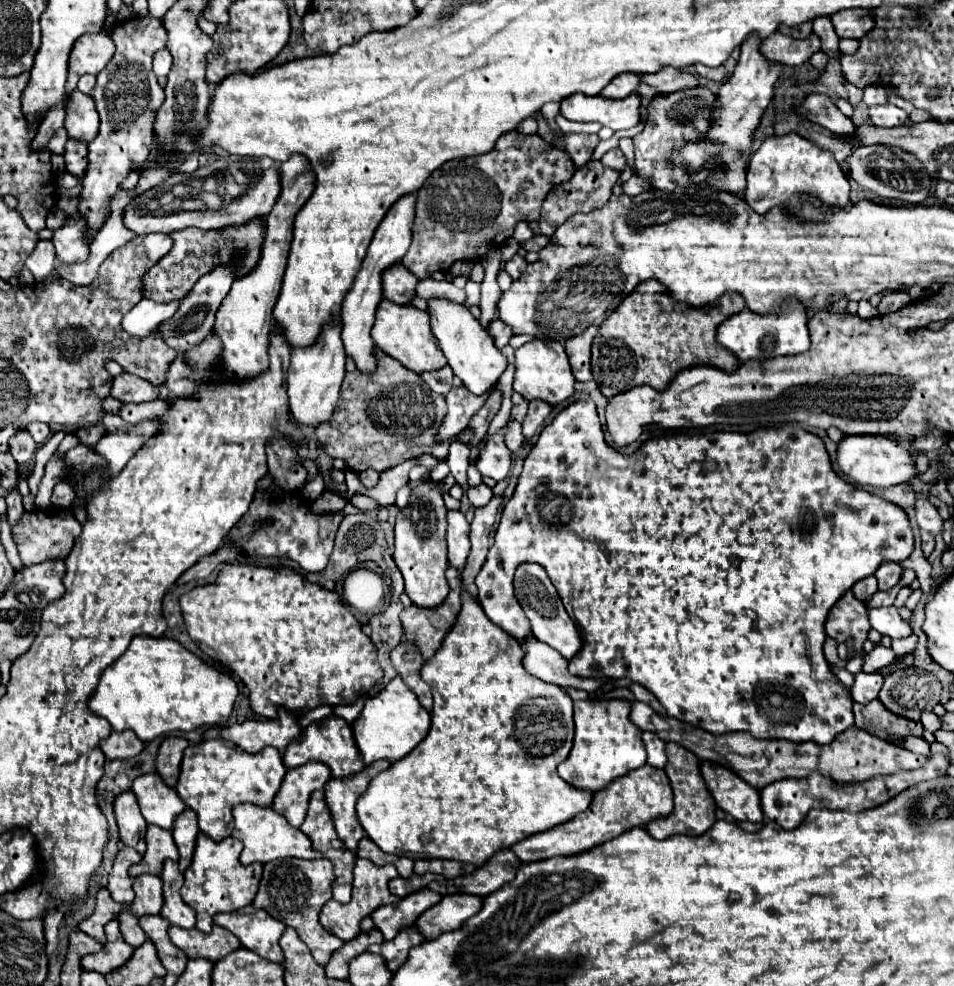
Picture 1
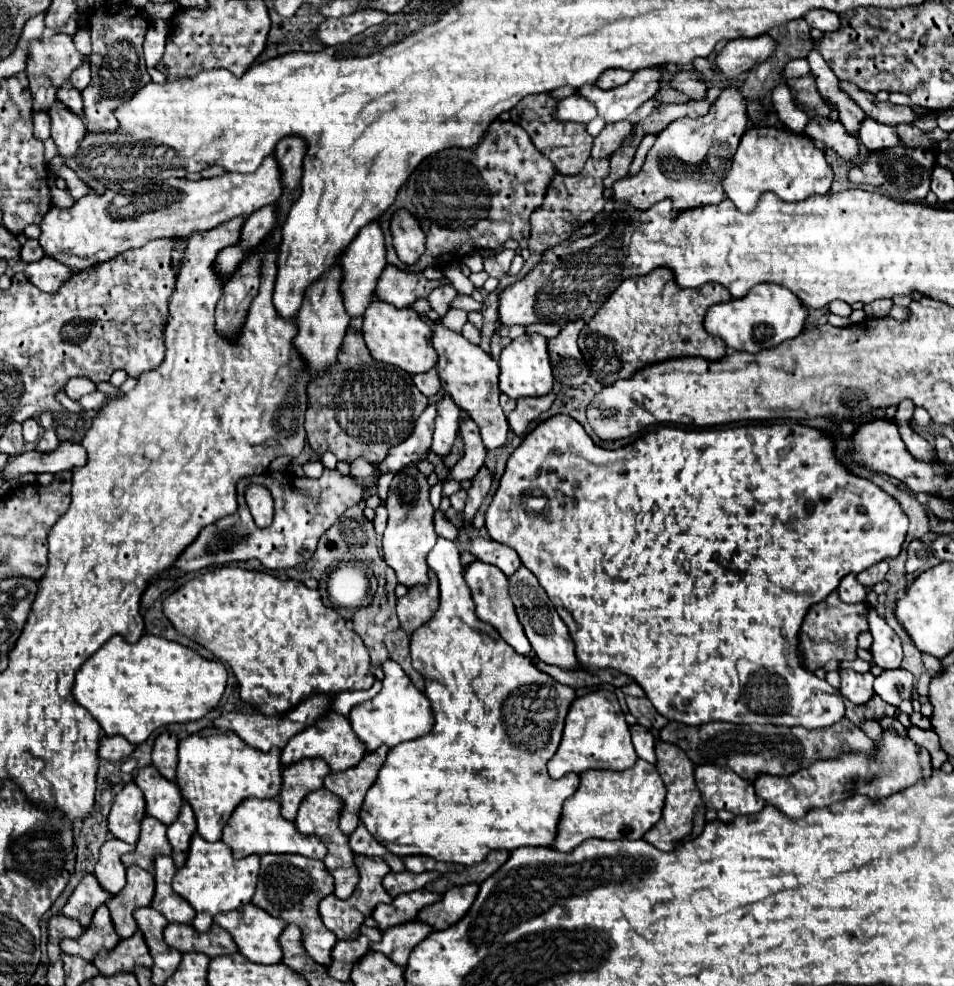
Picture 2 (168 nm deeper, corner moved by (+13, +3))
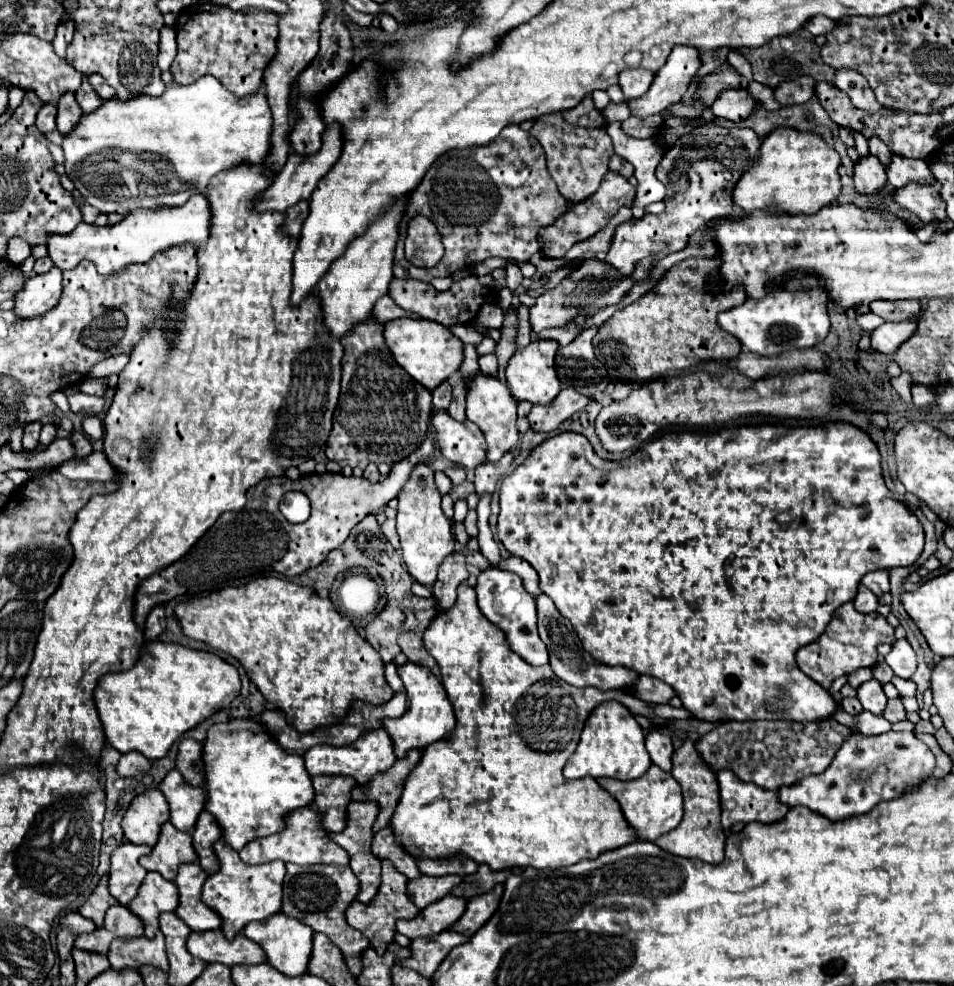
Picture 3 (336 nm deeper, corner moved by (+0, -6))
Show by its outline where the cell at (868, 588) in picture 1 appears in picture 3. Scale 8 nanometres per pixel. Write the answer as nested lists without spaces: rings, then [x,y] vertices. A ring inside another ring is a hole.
[[[864,585],[858,587],[858,595],[854,599],[854,607],[862,613],[874,613],[878,607],[878,597],[874,597]]]

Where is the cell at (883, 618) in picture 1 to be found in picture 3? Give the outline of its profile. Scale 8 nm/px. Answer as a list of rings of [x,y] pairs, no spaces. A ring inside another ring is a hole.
[[[898,639],[892,645],[892,651],[886,655],[886,663],[894,671],[894,675],[902,679],[910,679],[916,671],[916,653],[906,639]]]

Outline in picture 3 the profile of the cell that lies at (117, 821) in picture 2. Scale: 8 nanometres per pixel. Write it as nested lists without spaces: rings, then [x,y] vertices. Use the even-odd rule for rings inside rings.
[[[148,789],[142,795],[134,797],[128,811],[122,819],[124,837],[134,845],[154,847],[160,825],[170,817],[168,803],[158,789]]]

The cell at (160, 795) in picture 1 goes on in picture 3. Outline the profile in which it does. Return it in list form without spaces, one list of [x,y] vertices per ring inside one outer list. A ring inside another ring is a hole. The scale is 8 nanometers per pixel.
[[[172,769],[158,789],[164,793],[168,805],[170,805],[170,823],[184,833],[192,833],[194,823],[198,819],[198,813],[204,809],[206,793],[204,787],[190,787],[182,775]]]

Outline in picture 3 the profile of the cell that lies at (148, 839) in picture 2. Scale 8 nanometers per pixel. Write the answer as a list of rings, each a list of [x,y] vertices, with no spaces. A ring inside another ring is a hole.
[[[170,821],[162,825],[160,837],[148,857],[140,859],[140,865],[146,871],[158,871],[164,879],[174,881],[180,863],[192,863],[196,851],[192,847],[192,837],[178,831]]]

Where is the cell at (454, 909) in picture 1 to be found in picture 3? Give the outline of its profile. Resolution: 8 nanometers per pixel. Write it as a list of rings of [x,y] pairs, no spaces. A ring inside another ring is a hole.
[[[496,885],[492,891],[488,891],[484,895],[478,895],[478,897],[472,897],[466,905],[464,915],[450,929],[472,937],[496,911],[496,907],[500,903],[500,897],[502,897],[502,889],[504,889],[502,885]]]

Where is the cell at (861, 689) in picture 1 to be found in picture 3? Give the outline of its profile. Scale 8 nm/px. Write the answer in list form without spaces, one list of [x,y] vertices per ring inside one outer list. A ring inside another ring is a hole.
[[[870,679],[858,687],[858,699],[864,705],[864,709],[874,715],[882,715],[886,707],[886,695],[876,679]]]

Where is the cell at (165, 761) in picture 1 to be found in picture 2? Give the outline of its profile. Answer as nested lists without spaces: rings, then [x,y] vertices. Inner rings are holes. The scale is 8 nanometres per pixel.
[[[163,732],[157,736],[153,746],[153,766],[167,780],[175,780],[177,770],[177,736],[173,732]]]

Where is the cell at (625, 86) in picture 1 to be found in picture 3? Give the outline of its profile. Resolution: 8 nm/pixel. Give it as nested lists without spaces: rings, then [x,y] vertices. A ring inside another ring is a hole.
[[[626,69],[626,71],[622,71],[618,85],[624,91],[626,99],[636,99],[636,97],[640,97],[640,93],[648,91],[652,79],[654,79],[652,71],[646,71],[646,69]]]

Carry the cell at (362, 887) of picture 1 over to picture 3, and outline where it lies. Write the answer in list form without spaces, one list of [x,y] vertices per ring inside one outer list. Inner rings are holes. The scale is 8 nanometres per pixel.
[[[382,861],[382,885],[376,893],[376,897],[372,899],[370,905],[364,905],[364,903],[350,903],[350,907],[346,909],[346,921],[348,925],[352,925],[354,929],[358,929],[362,935],[368,937],[370,945],[374,949],[378,949],[378,953],[384,953],[386,951],[386,945],[394,939],[394,923],[396,919],[404,917],[404,919],[412,919],[420,913],[420,909],[408,899],[406,895],[406,883],[408,879],[398,873],[390,861]]]

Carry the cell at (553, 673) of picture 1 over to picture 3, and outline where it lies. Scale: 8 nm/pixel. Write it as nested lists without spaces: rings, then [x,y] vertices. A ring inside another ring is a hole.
[[[640,675],[638,687],[634,687],[634,691],[628,691],[628,693],[636,695],[638,699],[642,699],[646,703],[668,703],[668,699],[674,697],[674,691],[670,685],[654,679],[654,677],[646,677],[646,675]]]

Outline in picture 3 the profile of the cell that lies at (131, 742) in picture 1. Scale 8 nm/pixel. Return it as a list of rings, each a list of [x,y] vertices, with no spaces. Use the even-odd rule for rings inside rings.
[[[132,751],[132,753],[126,753],[126,755],[120,757],[116,771],[122,777],[132,777],[132,775],[138,775],[138,773],[146,773],[150,769],[150,765],[152,763],[144,755],[138,755],[138,751]]]

